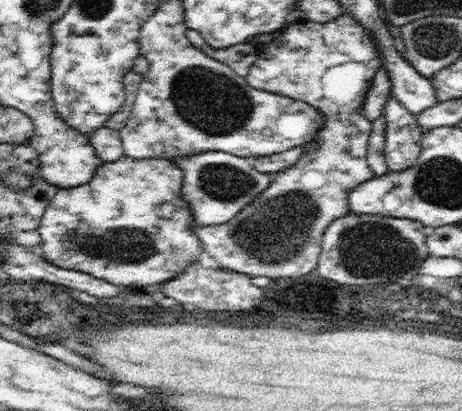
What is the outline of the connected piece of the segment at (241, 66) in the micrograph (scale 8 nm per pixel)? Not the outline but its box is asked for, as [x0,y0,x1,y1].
[188,29,257,78]

